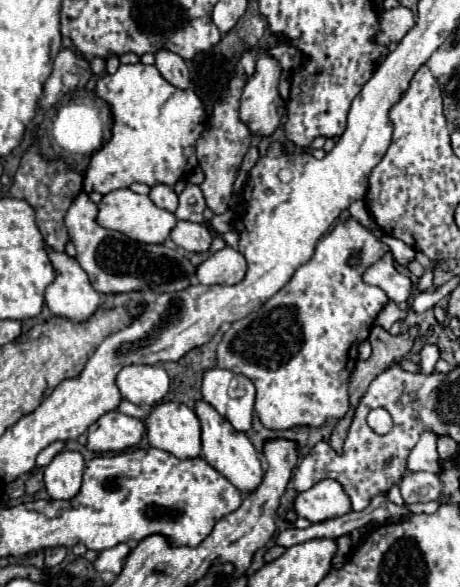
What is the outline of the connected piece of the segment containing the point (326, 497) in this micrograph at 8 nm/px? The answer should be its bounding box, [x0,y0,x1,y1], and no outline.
[294,478,352,522]

